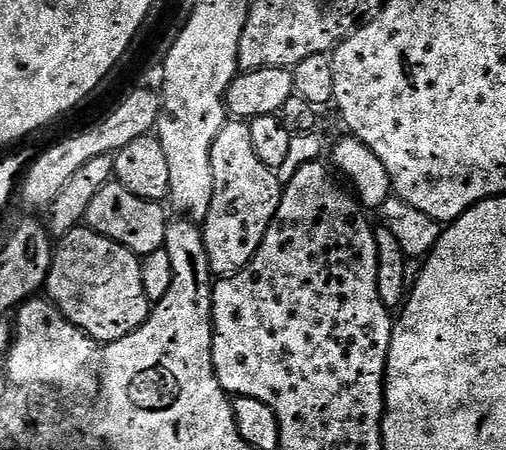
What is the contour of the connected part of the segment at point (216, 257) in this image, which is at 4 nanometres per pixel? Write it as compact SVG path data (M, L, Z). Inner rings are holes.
M235 118L229 119L218 138L214 138L210 166L216 189L208 216L202 221L202 231L212 275L223 278L244 269L258 246L262 246L262 238L266 238L266 230L280 205L282 180L254 154L248 124Z

